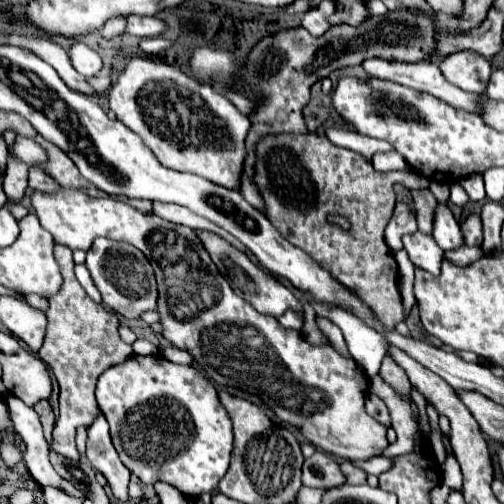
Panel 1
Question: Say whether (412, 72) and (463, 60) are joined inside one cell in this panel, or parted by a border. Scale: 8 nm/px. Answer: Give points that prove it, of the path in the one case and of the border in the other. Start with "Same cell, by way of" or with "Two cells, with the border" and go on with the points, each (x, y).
Two cells, with the border (438, 63), (440, 71), (442, 71), (448, 83), (451, 83), (452, 85), (459, 87), (460, 89), (462, 89), (462, 91), (485, 94)

